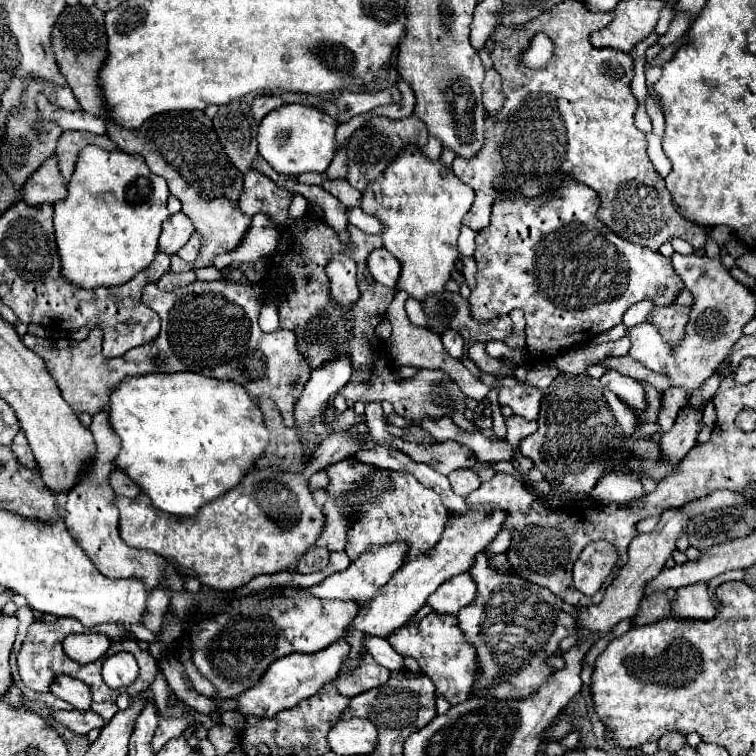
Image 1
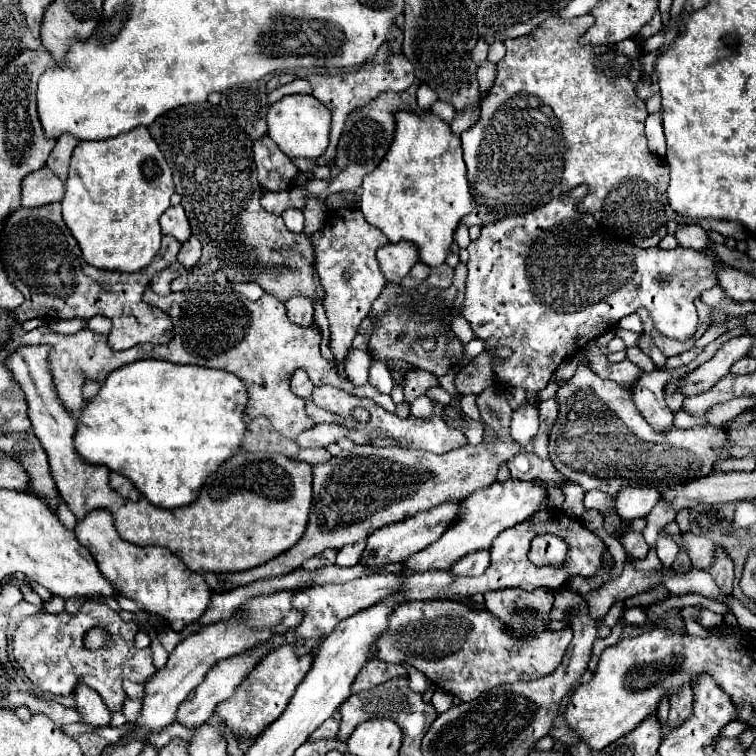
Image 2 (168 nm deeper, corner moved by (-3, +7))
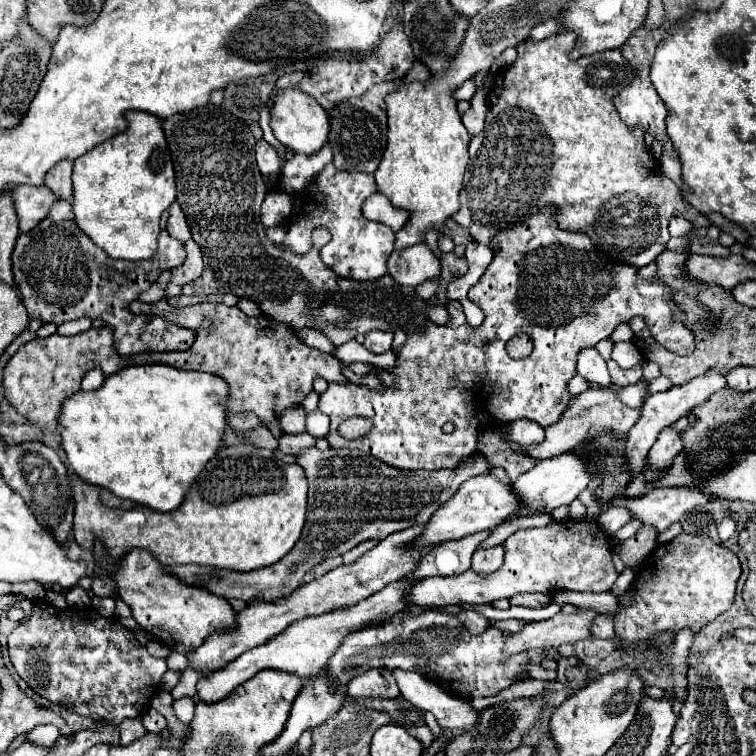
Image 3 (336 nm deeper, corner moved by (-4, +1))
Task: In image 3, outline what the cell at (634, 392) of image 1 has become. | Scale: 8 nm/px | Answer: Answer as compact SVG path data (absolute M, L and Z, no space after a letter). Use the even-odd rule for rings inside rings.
M667 427L659 433L655 445L649 451L649 471L643 473L643 481L659 481L663 475L667 475L667 469L671 469L673 459L679 455L679 451L683 449L683 441L681 441L681 433L677 433L675 429Z

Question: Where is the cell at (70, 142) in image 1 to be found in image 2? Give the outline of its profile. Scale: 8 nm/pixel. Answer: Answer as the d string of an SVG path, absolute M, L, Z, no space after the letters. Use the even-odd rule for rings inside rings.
M64 133L62 139L56 141L56 147L52 149L46 165L64 181L68 177L68 165L70 165L70 157L74 147L78 145L78 139L70 133Z

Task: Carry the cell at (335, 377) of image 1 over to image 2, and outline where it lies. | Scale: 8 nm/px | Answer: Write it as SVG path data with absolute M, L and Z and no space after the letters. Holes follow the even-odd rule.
M340 209L340 211L330 213L326 225L312 237L312 241L314 241L314 255L318 259L318 277L320 277L322 289L326 291L322 305L326 309L326 315L328 315L328 321L330 321L328 347L334 353L334 367L338 369L338 367L344 365L344 359L348 357L348 353L352 349L352 341L360 331L360 323L370 313L372 301L376 301L376 297L380 295L380 291L386 285L386 279L384 279L384 275L382 275L380 267L378 267L378 261L376 261L376 249L386 245L388 239L386 239L386 235L382 235L382 231L378 231L378 227L366 223L362 211L358 211L358 209ZM346 271L350 271L350 281L344 281Z

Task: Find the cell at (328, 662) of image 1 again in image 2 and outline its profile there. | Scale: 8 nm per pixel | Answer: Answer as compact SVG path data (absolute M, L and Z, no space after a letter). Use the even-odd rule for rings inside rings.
M288 643L286 647L278 647L278 651L270 651L252 669L252 673L236 687L234 695L216 707L216 713L232 729L234 735L238 733L246 733L252 737L260 735L266 725L274 723L282 715L296 687L302 683L302 679L310 671L312 661L314 661L314 653L306 653L300 657L294 651L294 643Z

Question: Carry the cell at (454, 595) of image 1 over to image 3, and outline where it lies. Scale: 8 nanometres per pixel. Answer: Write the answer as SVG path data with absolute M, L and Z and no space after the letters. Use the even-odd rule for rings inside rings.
M495 545L489 549L477 549L473 555L471 569L477 573L493 573L503 565L503 545Z

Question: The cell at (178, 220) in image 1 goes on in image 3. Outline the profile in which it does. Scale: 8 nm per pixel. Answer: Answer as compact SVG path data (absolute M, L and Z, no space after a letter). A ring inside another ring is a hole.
M175 201L171 207L169 207L169 221L167 221L167 231L171 237L179 239L181 243L187 243L191 239L191 231L189 231L189 225L187 225L187 219L179 207L179 203Z

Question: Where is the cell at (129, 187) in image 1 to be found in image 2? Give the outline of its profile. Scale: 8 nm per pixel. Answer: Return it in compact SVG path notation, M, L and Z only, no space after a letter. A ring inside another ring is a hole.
M136 127L128 133L104 141L80 141L74 149L70 175L64 187L66 193L62 199L62 217L66 227L78 241L86 263L104 271L138 273L154 259L162 239L158 219L170 207L174 183L172 169L146 127Z

